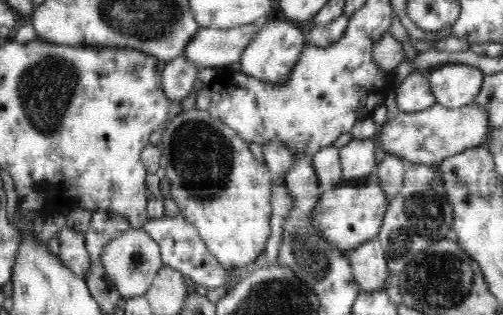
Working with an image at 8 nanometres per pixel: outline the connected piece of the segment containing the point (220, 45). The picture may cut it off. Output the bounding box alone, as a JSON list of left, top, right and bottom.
[182,19,268,69]

